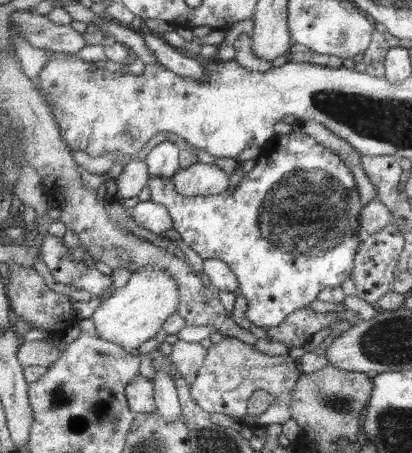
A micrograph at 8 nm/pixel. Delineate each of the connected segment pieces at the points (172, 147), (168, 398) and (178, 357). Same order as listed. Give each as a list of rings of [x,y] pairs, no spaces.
[[[163,141],[154,146],[145,157],[148,174],[172,178],[180,170],[178,166],[178,154],[181,154],[180,146],[171,141]]]
[[[157,372],[153,378],[156,385],[156,403],[158,414],[166,422],[174,423],[182,417],[182,407],[178,396],[178,386],[167,372]]]
[[[178,340],[172,344],[172,352],[169,357],[181,375],[182,381],[189,386],[195,381],[204,366],[207,359],[206,348],[200,346],[199,343]]]

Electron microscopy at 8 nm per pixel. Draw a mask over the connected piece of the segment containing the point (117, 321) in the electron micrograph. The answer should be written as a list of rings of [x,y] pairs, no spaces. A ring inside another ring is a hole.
[[[158,265],[142,267],[140,272],[132,274],[126,286],[112,291],[112,296],[102,301],[90,318],[95,325],[93,334],[130,351],[139,350],[143,343],[154,338],[181,303],[177,282]]]

